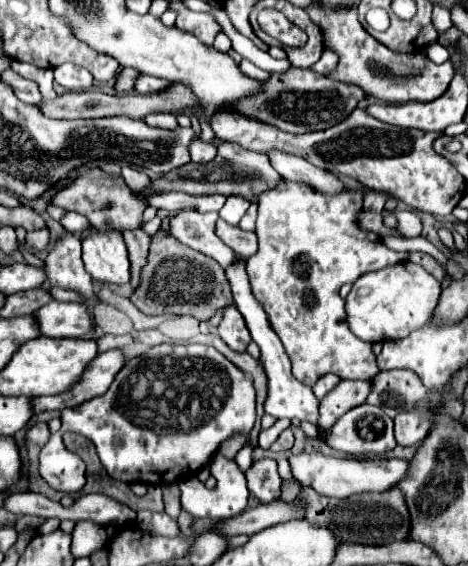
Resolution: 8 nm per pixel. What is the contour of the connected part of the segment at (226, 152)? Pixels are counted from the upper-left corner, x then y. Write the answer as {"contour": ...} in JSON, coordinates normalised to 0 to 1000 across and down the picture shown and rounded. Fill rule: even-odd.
{"contour":[[[472,253],[464,284],[451,284],[447,292],[400,288],[391,295],[378,295],[344,313],[331,313],[323,320],[323,334],[327,341],[391,337],[400,345],[519,345],[536,355],[549,355],[549,341],[558,341],[558,334],[571,334],[575,327],[588,327],[596,316],[600,313],[592,313],[592,302],[583,302],[566,270],[519,263],[506,253]]]}

